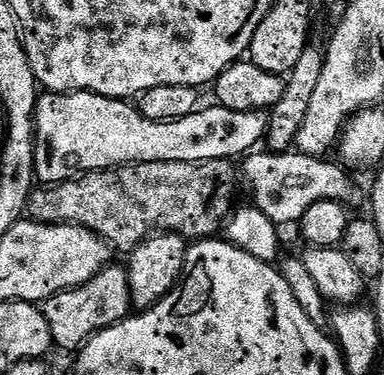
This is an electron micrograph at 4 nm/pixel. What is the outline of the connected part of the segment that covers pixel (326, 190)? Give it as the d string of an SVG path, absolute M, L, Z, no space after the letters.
M298 152L259 153L242 159L241 178L245 186L251 189L250 201L261 212L265 212L265 216L269 216L276 227L284 228L290 222L291 225L298 224L305 212L309 212L309 208L321 200L347 204L355 194L355 186L350 178L352 175L338 161L327 162L331 160Z

